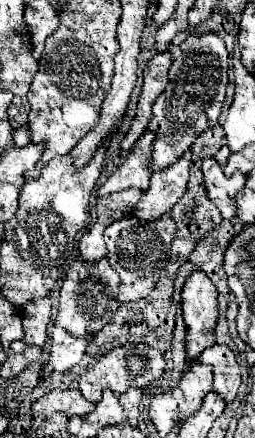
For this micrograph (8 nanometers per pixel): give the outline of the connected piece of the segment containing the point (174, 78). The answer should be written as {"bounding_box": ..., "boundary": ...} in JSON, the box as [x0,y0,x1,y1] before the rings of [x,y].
{"bounding_box":[150,33,228,171],"boundary":[[[198,33],[180,43],[180,51],[174,55],[174,61],[170,67],[170,81],[168,81],[164,93],[156,99],[156,103],[152,107],[150,127],[156,131],[156,139],[154,139],[150,171],[166,169],[170,163],[174,163],[178,157],[182,157],[192,147],[192,143],[196,141],[196,137],[200,133],[204,133],[208,127],[218,123],[226,85],[228,85],[228,51],[224,47],[222,37],[218,37],[216,33]]]}

